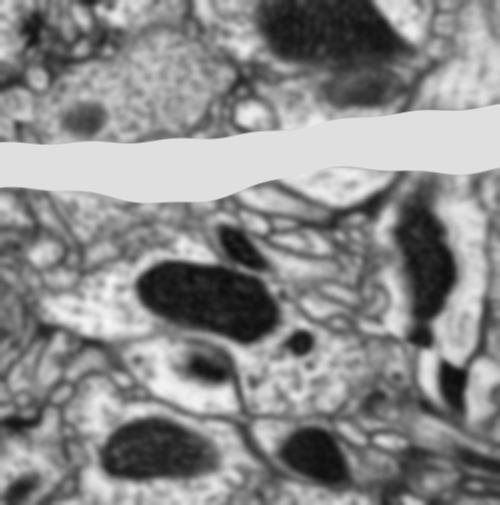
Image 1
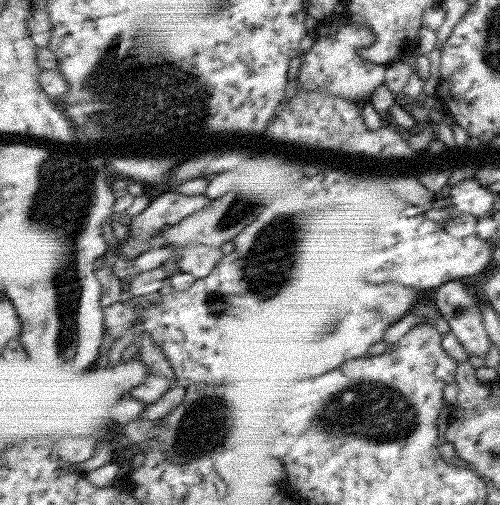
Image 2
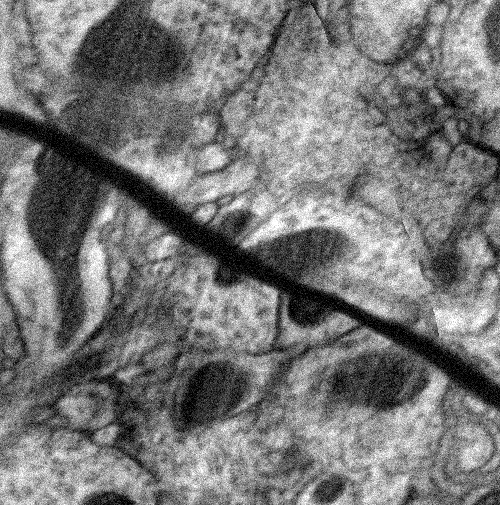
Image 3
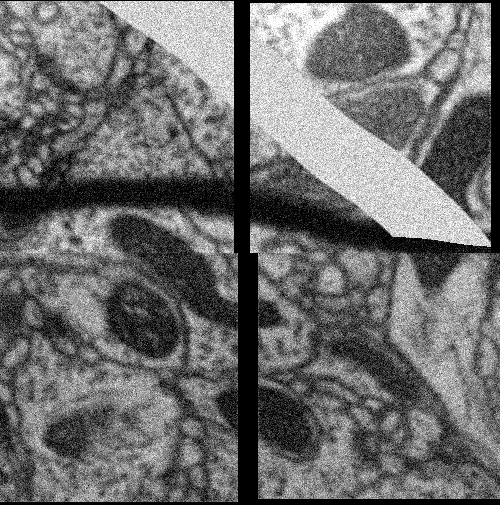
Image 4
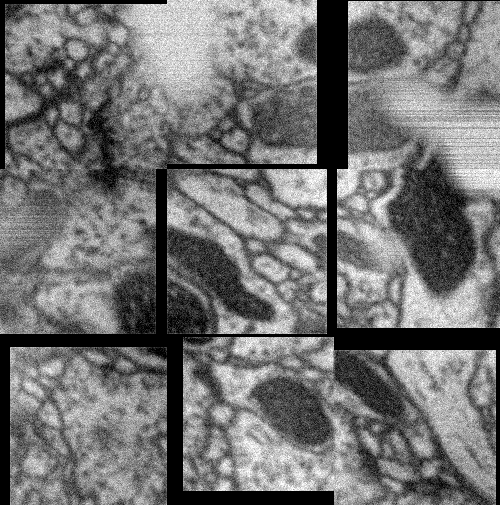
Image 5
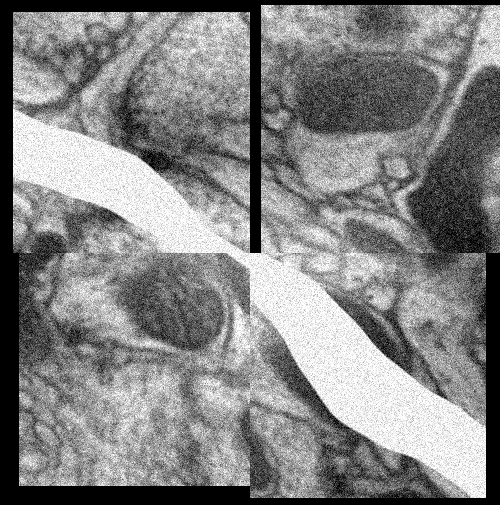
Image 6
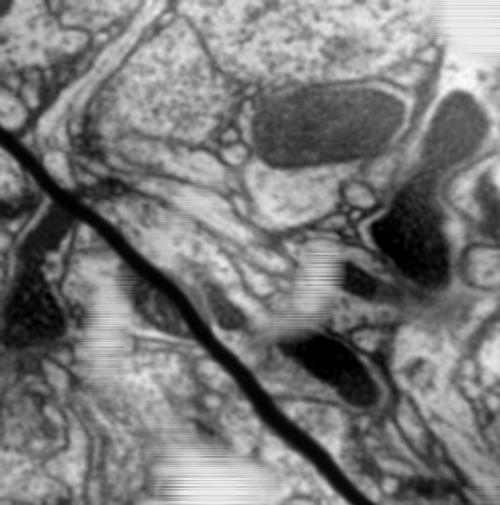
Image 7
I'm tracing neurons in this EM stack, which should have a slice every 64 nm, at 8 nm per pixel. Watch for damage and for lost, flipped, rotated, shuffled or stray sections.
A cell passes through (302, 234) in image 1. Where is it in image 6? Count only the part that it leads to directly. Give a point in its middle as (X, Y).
(372, 253)

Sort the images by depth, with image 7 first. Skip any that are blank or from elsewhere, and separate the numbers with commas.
7, 6, 5, 4, 3, 2, 1

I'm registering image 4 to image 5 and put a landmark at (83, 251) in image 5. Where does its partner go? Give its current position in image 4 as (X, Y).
(67, 240)

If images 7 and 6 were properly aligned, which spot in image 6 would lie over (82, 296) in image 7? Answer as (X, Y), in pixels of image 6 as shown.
(72, 314)

